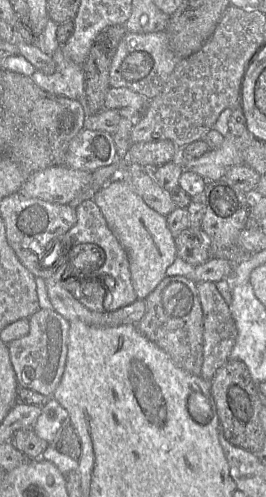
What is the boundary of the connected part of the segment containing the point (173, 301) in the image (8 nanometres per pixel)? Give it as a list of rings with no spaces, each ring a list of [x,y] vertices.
[[[166,276],[145,298],[145,313],[136,324],[138,331],[162,349],[185,372],[200,376],[203,364],[203,312],[196,283],[183,276]]]

